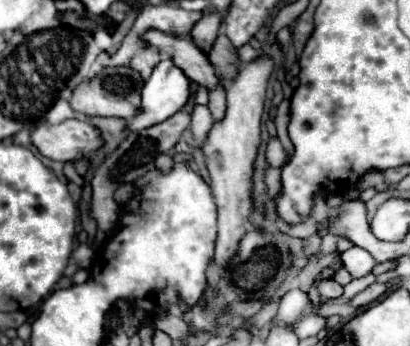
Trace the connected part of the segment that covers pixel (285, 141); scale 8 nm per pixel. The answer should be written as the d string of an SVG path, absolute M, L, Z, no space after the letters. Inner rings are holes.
M283 100L277 108L277 116L275 116L275 126L277 126L277 136L285 148L285 152L291 156L293 154L293 144L287 136L287 124L289 124L289 100Z

